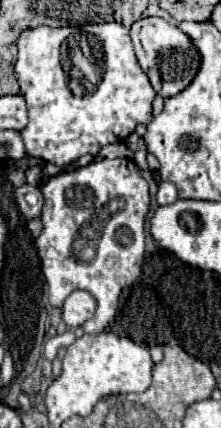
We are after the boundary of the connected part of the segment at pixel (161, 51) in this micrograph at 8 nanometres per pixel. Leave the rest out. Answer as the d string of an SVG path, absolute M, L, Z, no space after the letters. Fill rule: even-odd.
M153 16L137 20L131 26L131 40L135 46L135 56L139 66L145 68L145 74L153 90L165 100L183 92L199 72L199 50L195 48L191 38L187 38L187 34L183 34L183 30L179 30L169 20Z

